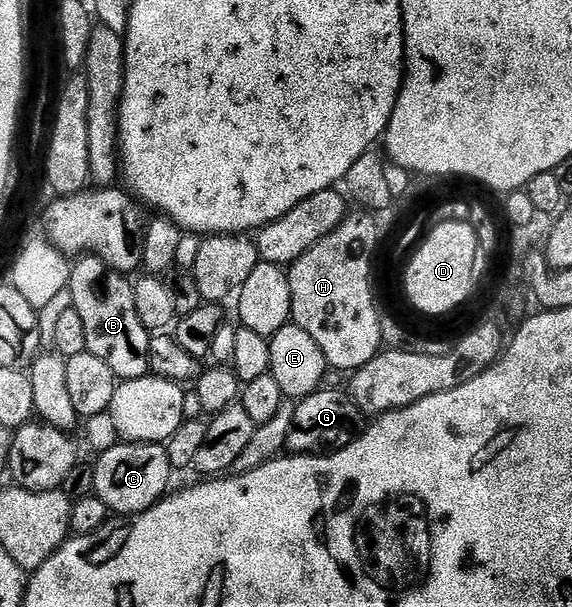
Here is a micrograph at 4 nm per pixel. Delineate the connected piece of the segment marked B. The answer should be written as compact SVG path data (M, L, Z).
M97 254L79 255L73 261L70 270L69 296L69 303L76 310L76 314L80 314L80 318L84 321L84 331L88 333L87 352L96 354L96 358L100 358L100 362L107 364L108 370L112 370L119 381L135 380L150 372L152 333L146 329L144 322L140 322L140 314L136 314L134 285L123 273L118 272L103 256Z

